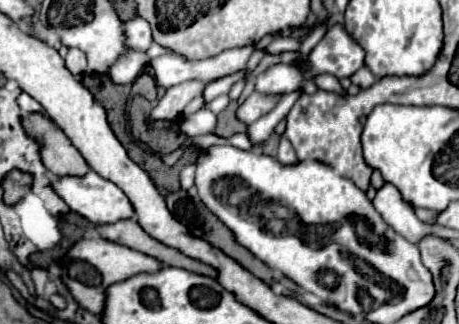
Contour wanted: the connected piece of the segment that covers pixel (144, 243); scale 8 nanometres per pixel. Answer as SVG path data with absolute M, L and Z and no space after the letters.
M121 219L121 221L115 221L115 223L109 223L109 225L97 225L95 227L101 237L113 241L113 243L119 243L119 245L125 245L125 247L131 247L135 251L141 251L149 257L155 257L157 261L161 261L163 265L171 265L171 267L181 267L181 269L187 269L191 273L197 273L197 275L205 275L205 277L211 277L215 279L217 277L217 271L201 261L195 261L191 257L185 257L181 251L177 249L171 249L159 241L155 241L153 237L149 237L135 219Z

